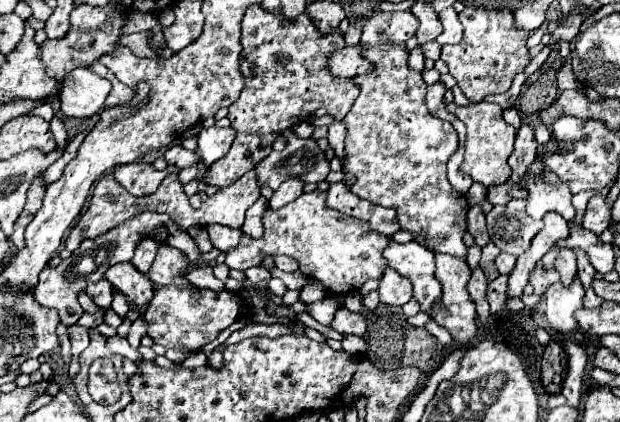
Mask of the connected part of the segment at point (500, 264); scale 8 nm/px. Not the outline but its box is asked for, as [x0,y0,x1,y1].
[496,253,516,273]

